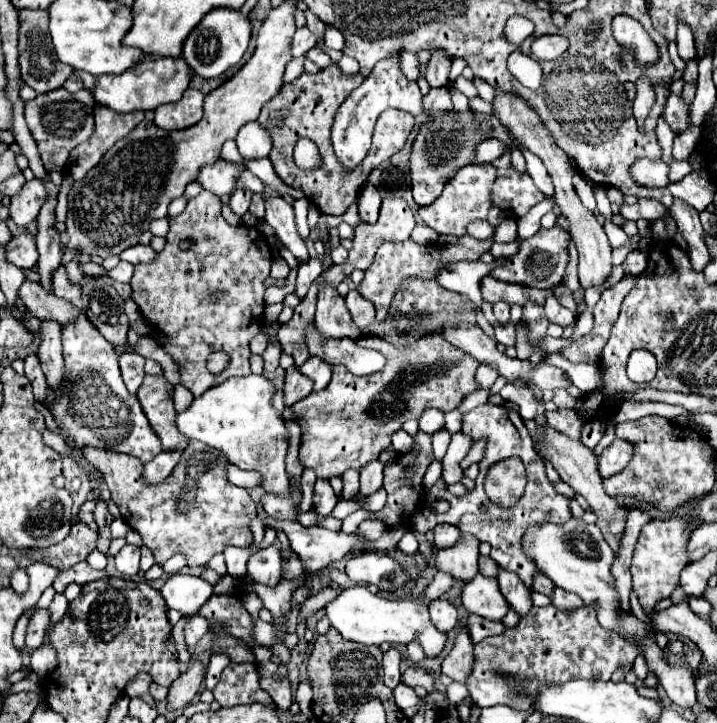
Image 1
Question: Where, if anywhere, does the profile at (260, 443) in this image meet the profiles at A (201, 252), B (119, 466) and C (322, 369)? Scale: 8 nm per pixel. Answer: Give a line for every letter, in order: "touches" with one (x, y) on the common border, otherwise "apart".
A: touches (222, 381)
B: touches (212, 447)
C: apart

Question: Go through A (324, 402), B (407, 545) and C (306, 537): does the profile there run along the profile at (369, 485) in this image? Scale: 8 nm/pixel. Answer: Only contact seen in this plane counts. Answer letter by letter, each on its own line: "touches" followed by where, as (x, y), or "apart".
A: touches (368, 463)
B: apart
C: apart

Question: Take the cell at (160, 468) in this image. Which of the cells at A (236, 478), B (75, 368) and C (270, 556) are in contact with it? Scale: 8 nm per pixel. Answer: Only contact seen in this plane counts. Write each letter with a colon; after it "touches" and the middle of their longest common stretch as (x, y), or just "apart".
A: apart
B: touches (152, 457)
C: apart

